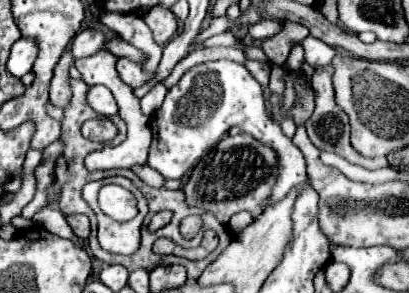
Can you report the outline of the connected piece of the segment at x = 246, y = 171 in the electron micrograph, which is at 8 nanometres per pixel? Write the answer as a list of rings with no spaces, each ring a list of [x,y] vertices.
[[[241,132],[237,136],[225,136],[213,150],[201,158],[193,168],[189,182],[183,186],[189,206],[199,206],[207,212],[213,212],[223,224],[237,212],[251,212],[255,218],[263,212],[265,200],[271,196],[273,184],[277,182],[277,154],[267,144],[261,144],[257,138]]]

